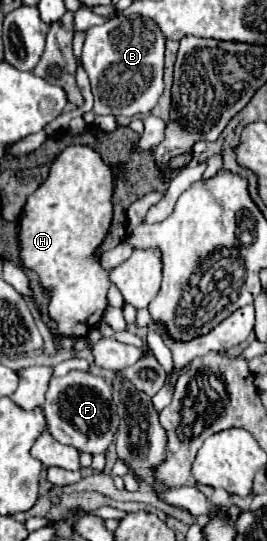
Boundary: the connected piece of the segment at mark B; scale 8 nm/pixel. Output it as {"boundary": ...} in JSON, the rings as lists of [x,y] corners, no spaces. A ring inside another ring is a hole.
{"boundary":[[[119,16],[103,26],[91,28],[83,44],[81,64],[91,80],[95,106],[83,118],[91,122],[95,114],[135,116],[151,112],[165,88],[163,52],[165,36],[151,18]]]}

